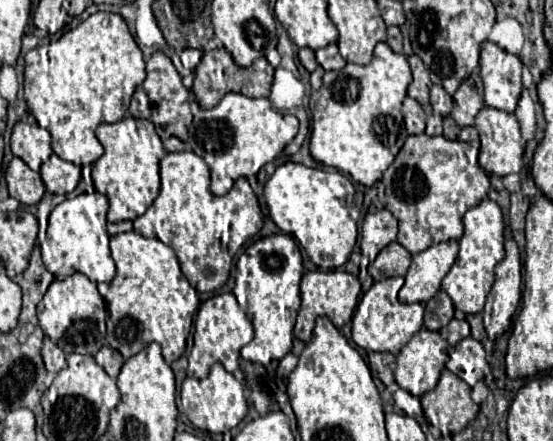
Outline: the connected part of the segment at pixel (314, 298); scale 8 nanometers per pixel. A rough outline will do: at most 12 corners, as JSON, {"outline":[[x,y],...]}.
{"outline":[[310,271],[300,283],[294,335],[308,343],[314,319],[352,319],[360,281],[346,271]]}

